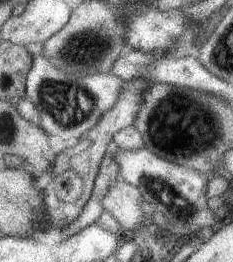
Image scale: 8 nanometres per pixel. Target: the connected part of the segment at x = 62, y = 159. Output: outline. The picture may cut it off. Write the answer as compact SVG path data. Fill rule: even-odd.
M141 78L125 81L120 100L116 106L111 108L100 119L100 122L85 133L80 140L69 144L55 159L53 177L44 189L46 206L50 213L50 225L46 231L65 227L69 222L74 222L74 219L79 217L86 203L91 199L102 160L109 145L112 145L115 134L133 124L137 119L146 91L152 88L153 84L147 84Z

